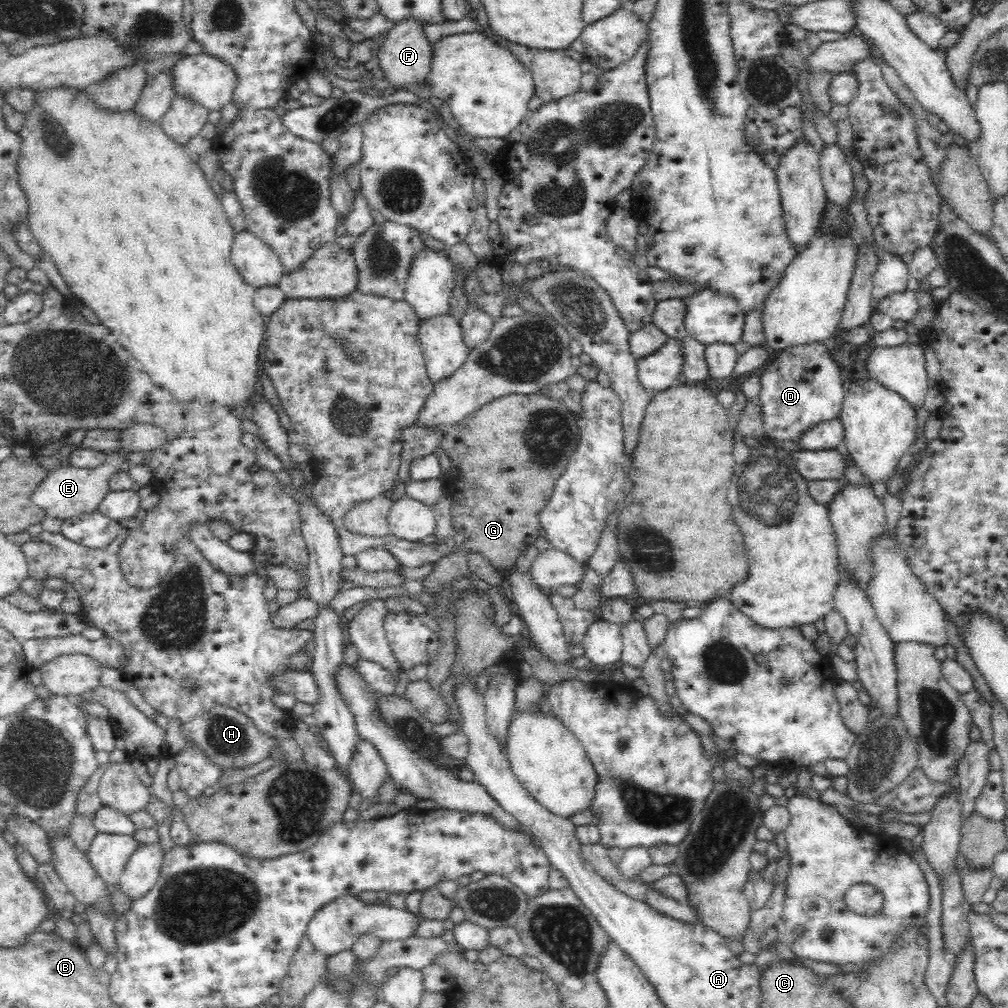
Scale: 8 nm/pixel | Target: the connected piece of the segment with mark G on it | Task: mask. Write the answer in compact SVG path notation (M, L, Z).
M510 393L495 398L492 402L480 406L470 416L466 416L462 421L450 425L443 430L443 437L440 437L439 447L445 451L451 460L451 467L444 478L444 489L446 494L452 499L451 514L453 519L453 529L455 532L464 534L464 546L468 546L470 551L482 555L496 571L512 568L518 556L526 549L533 545L539 536L540 519L538 515L544 509L544 505L548 504L556 479L564 472L567 463L567 454L576 446L578 438L578 429L575 421L575 413L566 408L561 402L552 400L547 396L534 394L518 394Z

